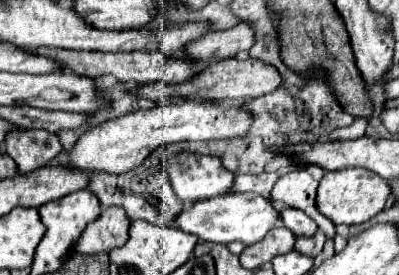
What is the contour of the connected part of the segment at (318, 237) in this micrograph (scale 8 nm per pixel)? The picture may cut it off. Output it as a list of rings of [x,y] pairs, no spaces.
[[[317,231],[317,233],[315,233],[313,237],[309,237],[309,239],[299,237],[297,243],[295,243],[295,251],[303,253],[303,255],[307,255],[307,257],[317,257],[317,255],[321,253],[321,249],[323,249],[323,243],[325,243],[325,235],[323,235],[321,231]]]

